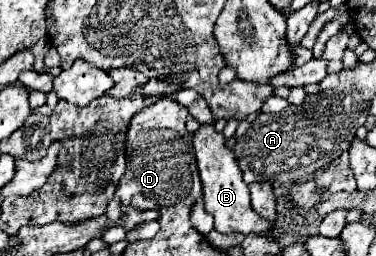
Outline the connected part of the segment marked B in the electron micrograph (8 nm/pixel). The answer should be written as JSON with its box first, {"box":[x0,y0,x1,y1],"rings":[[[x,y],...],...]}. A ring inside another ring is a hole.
{"box":[192,123,274,235],"rings":[[[202,123],[200,129],[192,135],[194,141],[194,151],[196,151],[196,161],[200,169],[200,179],[202,179],[202,189],[204,189],[204,203],[206,211],[212,213],[214,217],[214,229],[218,233],[230,233],[230,231],[240,231],[240,233],[256,233],[264,235],[268,229],[274,227],[272,221],[266,221],[258,217],[258,213],[252,211],[250,207],[250,191],[248,185],[242,179],[242,171],[238,167],[236,155],[232,149],[224,145],[224,135],[214,129],[214,125]]]}

